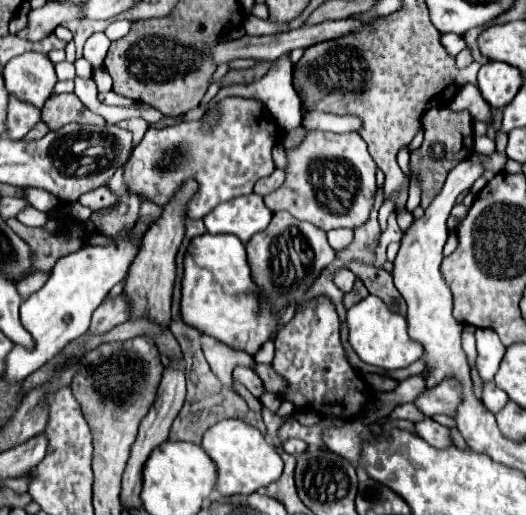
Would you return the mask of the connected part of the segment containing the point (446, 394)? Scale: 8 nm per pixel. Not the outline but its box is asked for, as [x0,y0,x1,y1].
[414,377,462,417]

